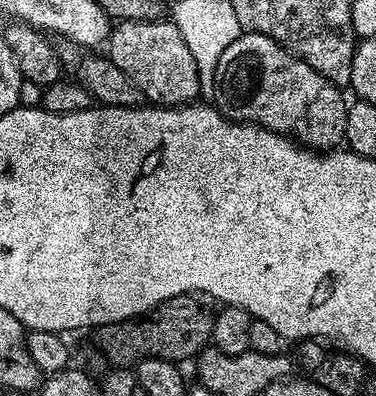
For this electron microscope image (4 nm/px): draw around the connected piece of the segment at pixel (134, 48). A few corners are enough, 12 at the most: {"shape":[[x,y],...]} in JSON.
{"shape":[[125,19],[106,44],[149,104],[201,94],[171,21]]}

